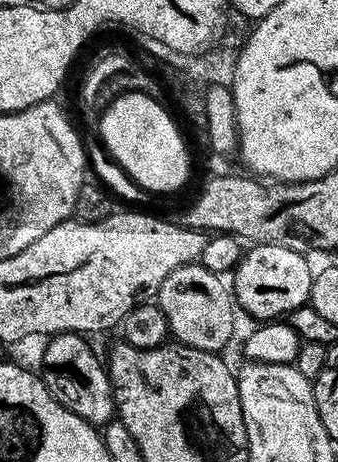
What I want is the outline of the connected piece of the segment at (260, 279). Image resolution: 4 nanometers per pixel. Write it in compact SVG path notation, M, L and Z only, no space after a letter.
M259 243L250 246L242 254L241 260L237 263L231 278L231 294L236 306L241 307L249 315L254 315L257 321L277 321L288 316L289 312L306 306L311 293L311 281L313 280L314 268L309 267L309 263L304 254L290 247L285 247L281 243Z

